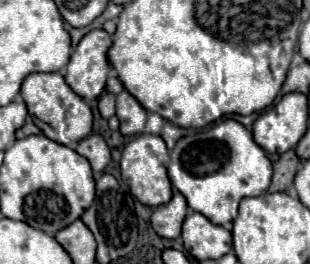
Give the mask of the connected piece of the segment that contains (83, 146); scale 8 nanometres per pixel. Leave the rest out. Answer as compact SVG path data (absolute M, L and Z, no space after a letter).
M92 134L92 136L84 138L84 140L80 140L80 142L74 146L74 150L92 164L92 170L94 170L96 174L104 172L104 168L106 168L108 162L110 162L110 150L108 150L108 146L106 146L106 142L104 142L102 136Z

